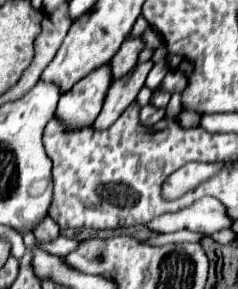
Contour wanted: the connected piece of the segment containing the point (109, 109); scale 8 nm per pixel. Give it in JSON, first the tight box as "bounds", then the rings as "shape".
{"bounds":[94,61,152,129],"shape":[[[152,61],[138,63],[130,73],[112,81],[108,95],[104,99],[104,107],[94,121],[96,129],[108,129],[124,113],[124,109],[136,99],[138,91],[144,87],[144,81],[150,69],[152,69]]]}

